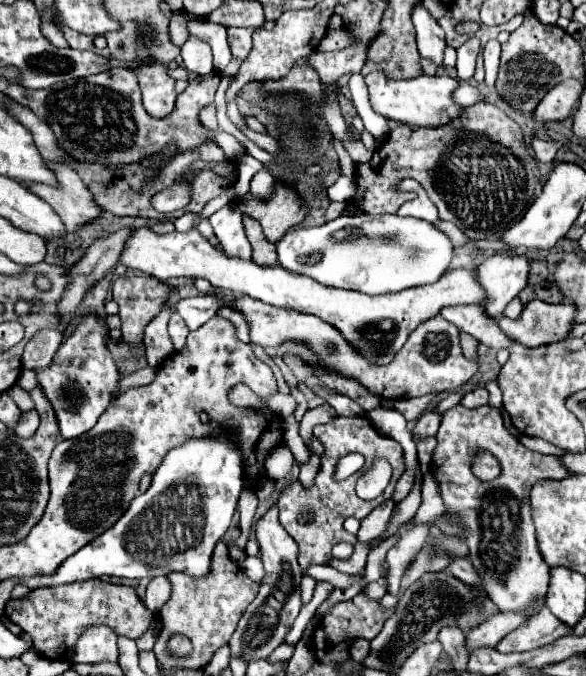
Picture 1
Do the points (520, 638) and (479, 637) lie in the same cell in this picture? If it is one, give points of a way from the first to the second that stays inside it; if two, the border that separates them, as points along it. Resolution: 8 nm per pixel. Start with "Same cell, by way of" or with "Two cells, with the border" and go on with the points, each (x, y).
Two cells, with the border (495, 648), (503, 637), (506, 637), (511, 631), (522, 626), (526, 622), (527, 617)

